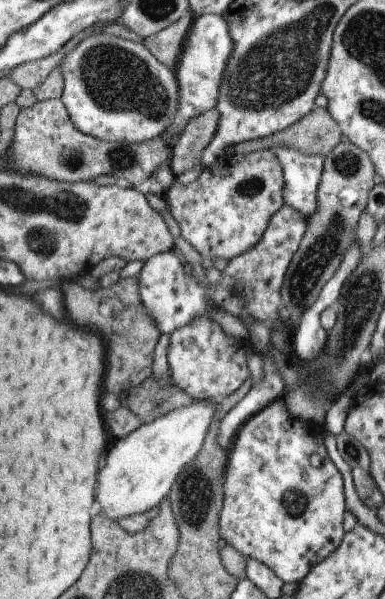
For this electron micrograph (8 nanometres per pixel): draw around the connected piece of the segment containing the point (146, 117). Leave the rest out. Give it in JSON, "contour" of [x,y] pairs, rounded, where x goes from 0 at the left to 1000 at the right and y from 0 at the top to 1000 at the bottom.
{"contour":[[[247,53],[203,67],[148,115],[166,134],[153,167],[190,210],[218,225],[306,239],[390,235],[436,214],[457,189],[457,127],[369,70]]]}

